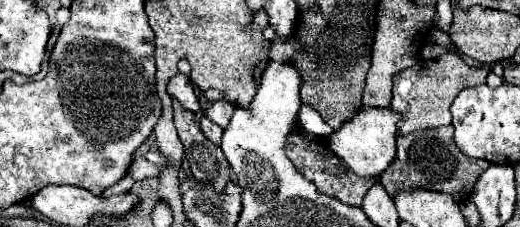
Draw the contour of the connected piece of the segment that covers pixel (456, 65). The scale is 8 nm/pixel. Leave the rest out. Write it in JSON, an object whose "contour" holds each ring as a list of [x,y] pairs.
{"contour":[[[445,53],[431,61],[417,61],[415,67],[407,71],[399,71],[393,79],[393,99],[391,109],[401,113],[401,121],[397,123],[399,135],[417,131],[417,129],[433,129],[451,123],[451,103],[459,91],[475,85],[483,85],[491,65],[469,65],[455,53]]]}

